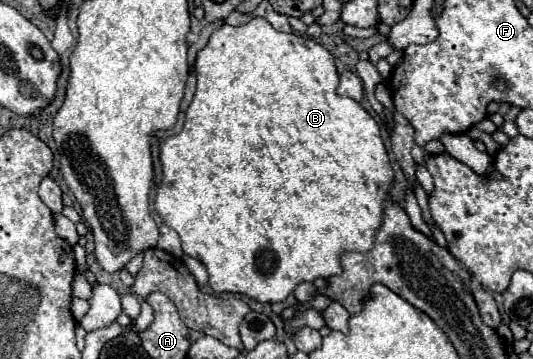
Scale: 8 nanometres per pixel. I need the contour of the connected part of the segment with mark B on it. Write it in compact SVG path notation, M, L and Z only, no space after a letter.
M254 18L244 26L222 26L218 28L206 48L196 58L196 94L186 110L186 122L180 134L166 138L160 144L162 162L162 184L158 188L154 208L158 216L180 234L184 254L200 260L210 276L210 286L215 294L231 292L244 294L256 302L284 302L288 294L300 282L314 282L316 278L330 278L342 272L340 254L346 250L368 252L374 246L376 230L382 224L384 204L394 182L394 170L390 164L378 122L352 98L338 96L338 71L332 54L316 40L300 34L284 34L272 28L264 18Z

